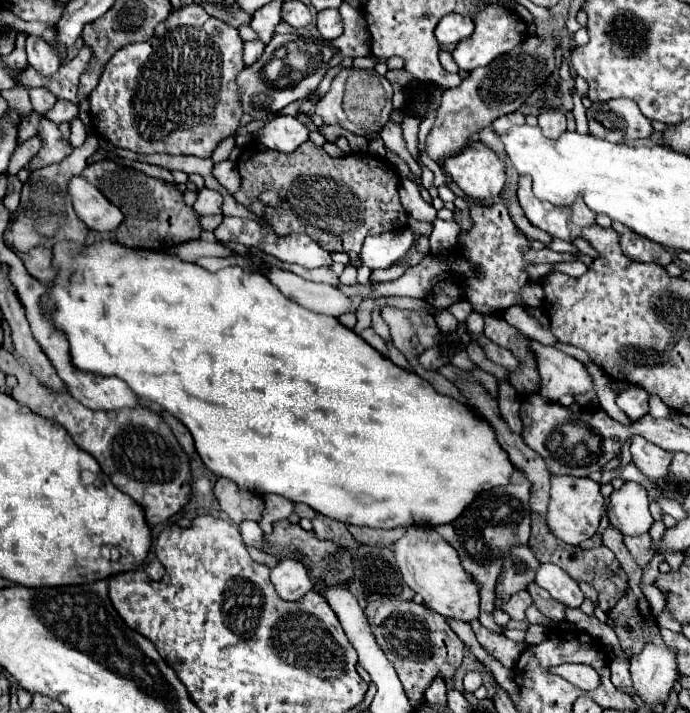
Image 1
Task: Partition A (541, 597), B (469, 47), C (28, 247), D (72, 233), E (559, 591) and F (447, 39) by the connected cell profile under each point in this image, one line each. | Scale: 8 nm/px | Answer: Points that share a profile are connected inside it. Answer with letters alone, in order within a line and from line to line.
A
B
C D
E
F

